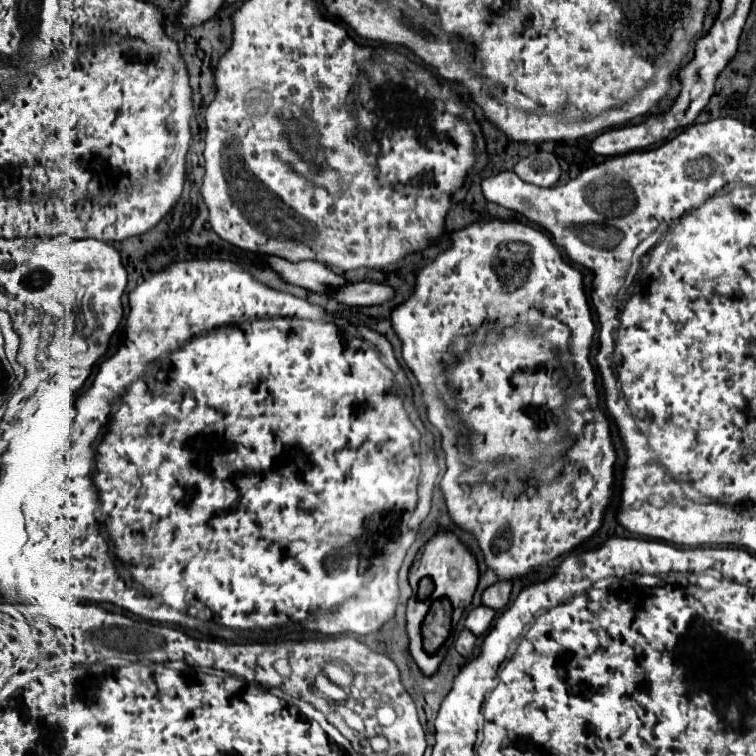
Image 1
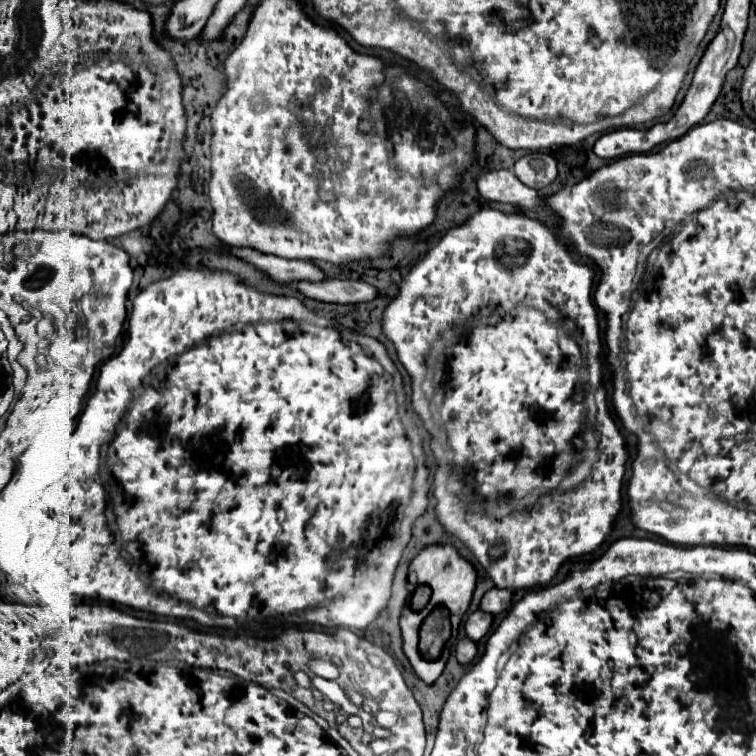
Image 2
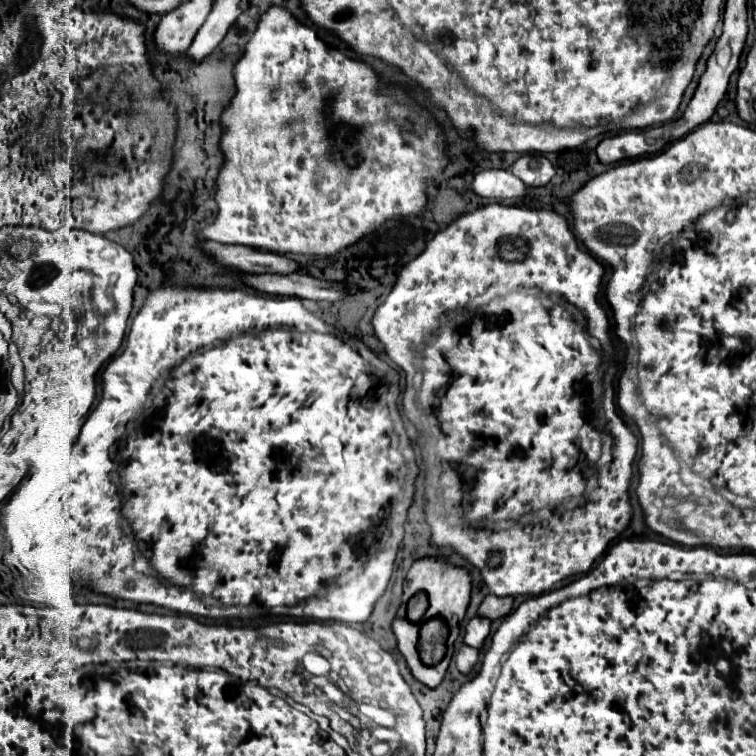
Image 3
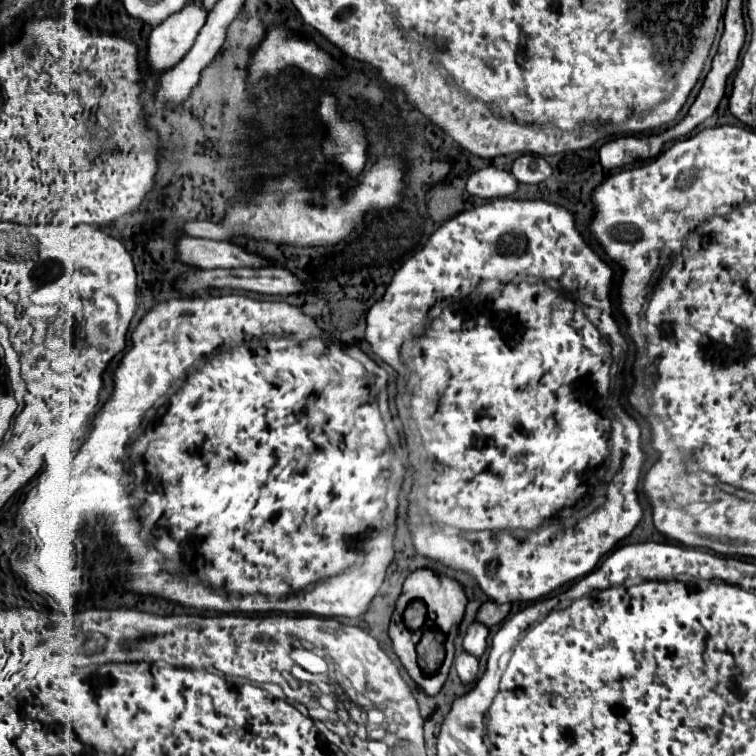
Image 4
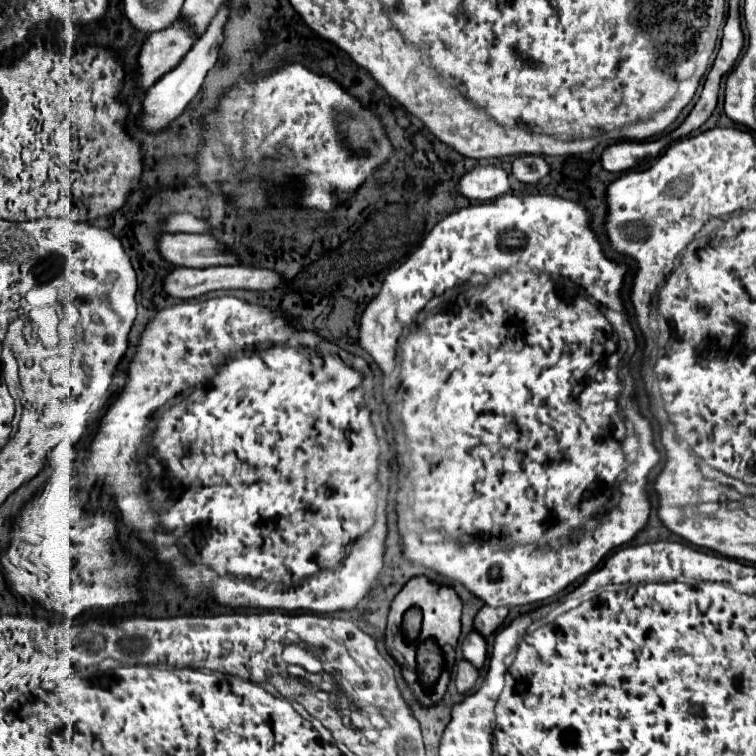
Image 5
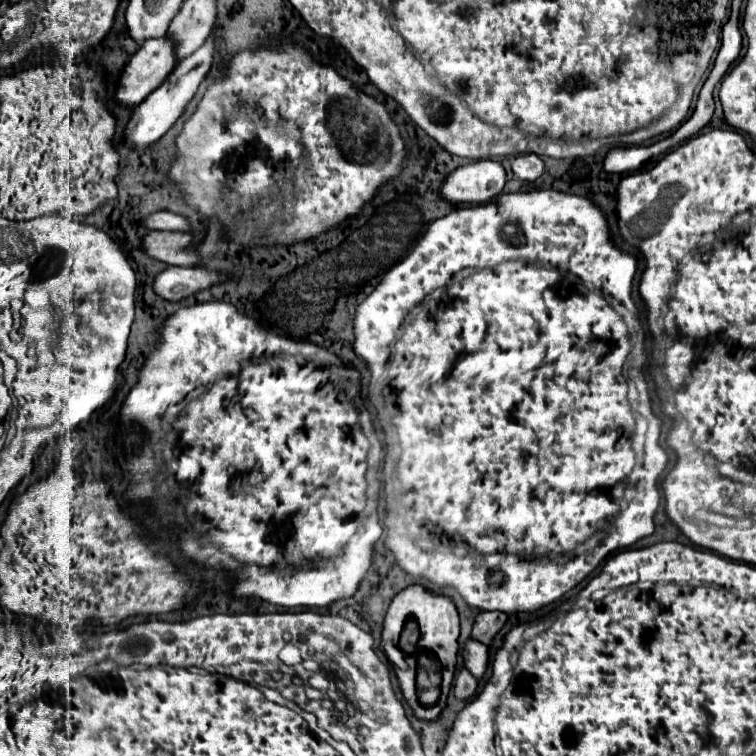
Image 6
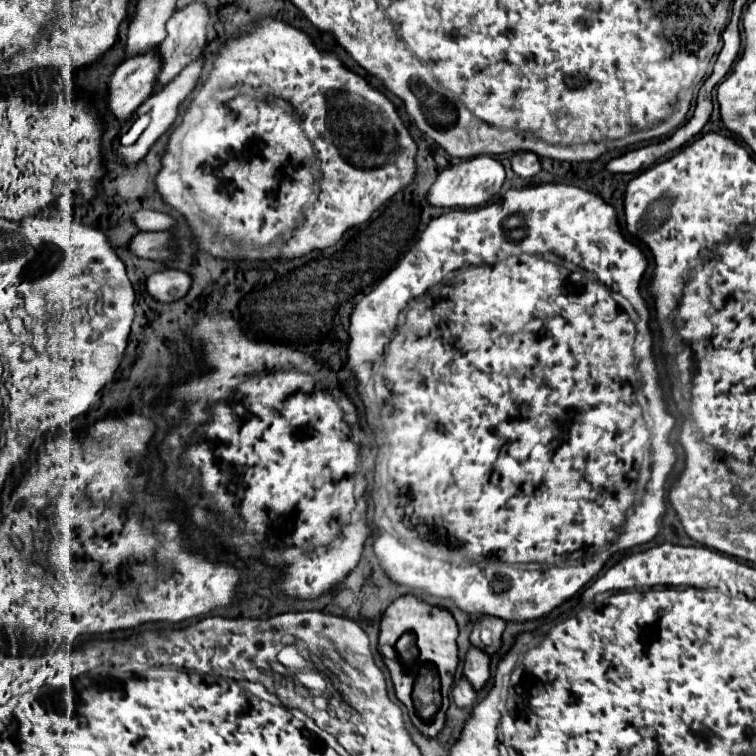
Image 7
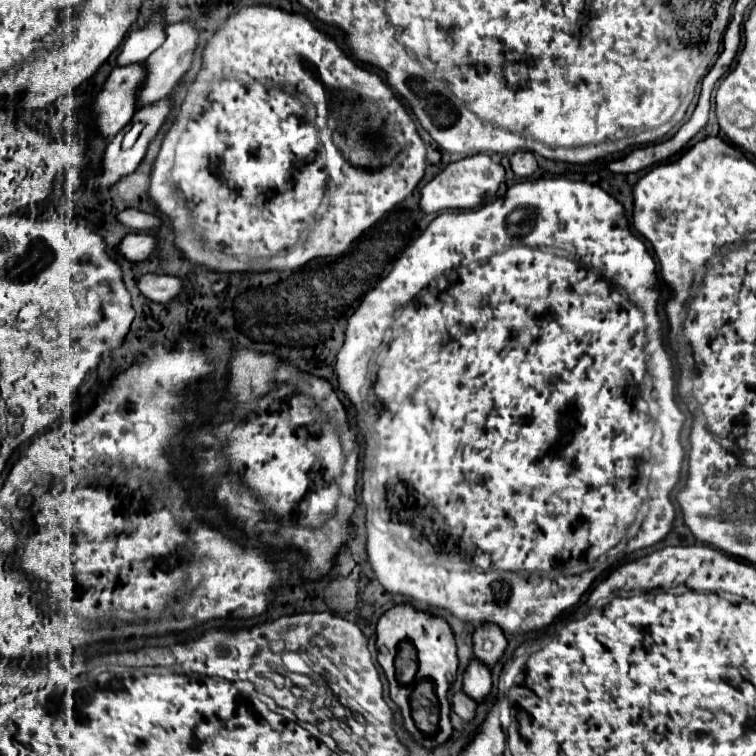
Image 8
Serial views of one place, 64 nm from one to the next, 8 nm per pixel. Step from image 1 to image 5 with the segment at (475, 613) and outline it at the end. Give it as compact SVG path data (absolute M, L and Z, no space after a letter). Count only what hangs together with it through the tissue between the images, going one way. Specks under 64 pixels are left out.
M472 630L464 642L462 642L462 652L464 652L464 658L470 660L476 668L482 668L484 660L486 660L486 640L480 632Z

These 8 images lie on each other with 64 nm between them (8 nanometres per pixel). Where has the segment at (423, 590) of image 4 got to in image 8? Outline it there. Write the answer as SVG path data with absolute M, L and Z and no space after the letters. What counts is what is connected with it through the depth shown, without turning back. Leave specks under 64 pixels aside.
M402 602L402 604L396 604L394 608L386 610L380 620L378 620L378 628L376 628L376 636L378 636L378 646L386 646L390 648L390 654L394 654L394 648L398 646L398 642L402 640L412 640L416 650L418 650L418 678L422 676L428 676L434 680L436 684L436 694L440 698L440 708L442 708L442 714L440 714L440 724L438 724L438 730L436 734L430 736L430 746L438 746L442 742L448 740L450 732L452 732L452 726L450 726L450 720L448 720L448 712L450 712L450 704L448 704L448 690L454 682L454 676L456 676L456 668L458 668L458 658L456 658L456 642L454 642L454 632L450 628L450 624L446 622L446 618L442 616L432 616L430 612L422 612L422 610L416 610L414 606L410 606L408 602Z

